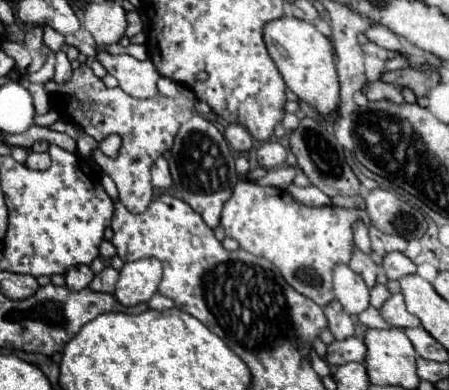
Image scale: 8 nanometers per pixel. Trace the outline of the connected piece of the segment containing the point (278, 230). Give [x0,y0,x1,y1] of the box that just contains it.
[220,180,369,306]

